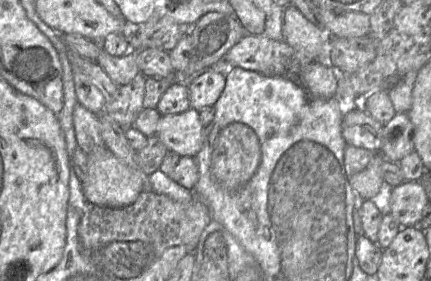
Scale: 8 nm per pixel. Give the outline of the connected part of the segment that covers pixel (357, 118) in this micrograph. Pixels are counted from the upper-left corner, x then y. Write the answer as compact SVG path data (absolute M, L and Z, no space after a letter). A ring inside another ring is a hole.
M363 108L345 109L342 135L347 145L380 151L383 126Z

